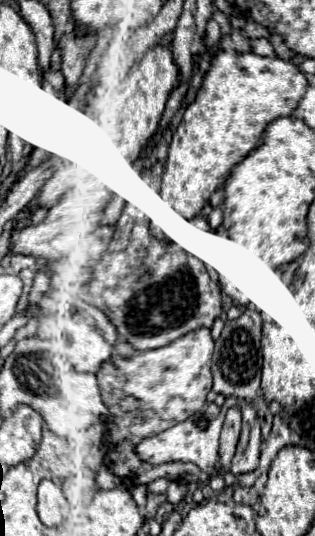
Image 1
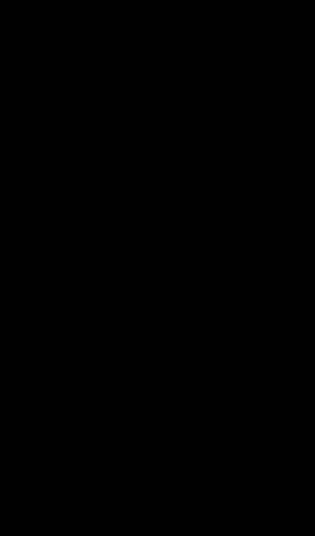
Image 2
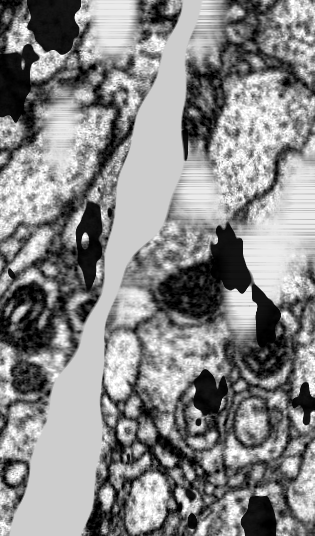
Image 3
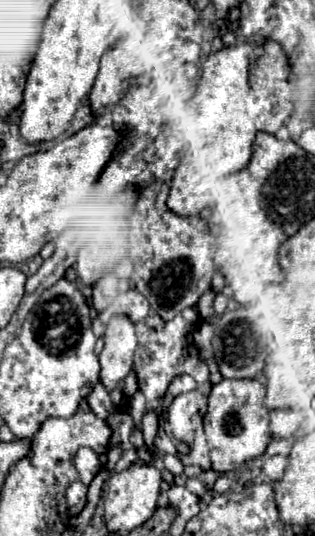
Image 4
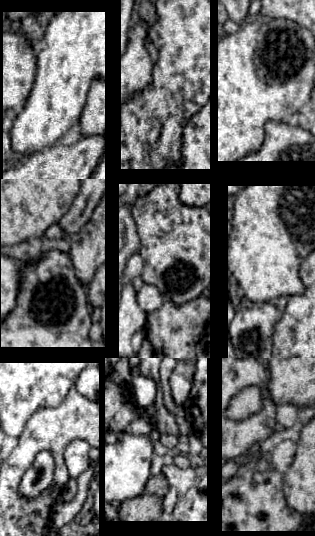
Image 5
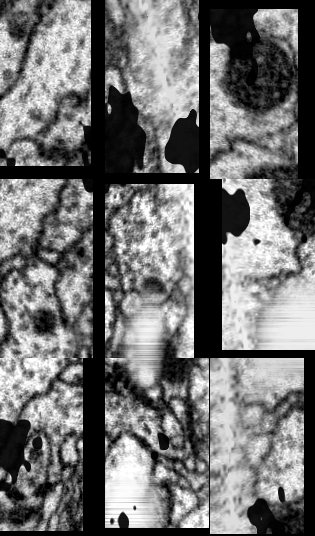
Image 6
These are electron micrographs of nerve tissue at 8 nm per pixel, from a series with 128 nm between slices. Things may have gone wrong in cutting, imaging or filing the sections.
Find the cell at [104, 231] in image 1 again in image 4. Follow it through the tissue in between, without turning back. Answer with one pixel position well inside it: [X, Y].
[105, 289]

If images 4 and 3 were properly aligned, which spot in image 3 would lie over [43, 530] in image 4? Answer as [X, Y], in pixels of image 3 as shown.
[6, 513]

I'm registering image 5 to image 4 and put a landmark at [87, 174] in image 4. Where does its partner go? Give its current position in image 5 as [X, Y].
[87, 178]

